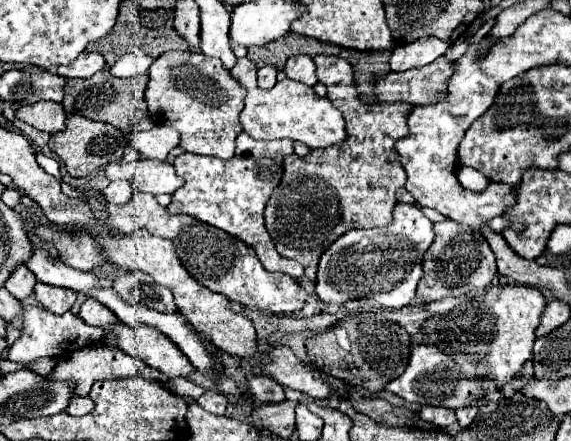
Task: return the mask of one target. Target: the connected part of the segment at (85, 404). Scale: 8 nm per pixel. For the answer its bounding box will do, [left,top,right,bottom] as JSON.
[64,397,92,417]

